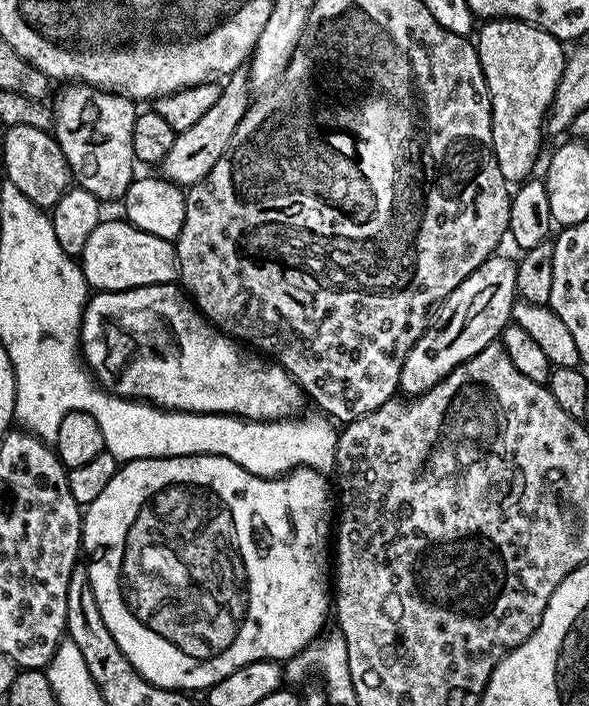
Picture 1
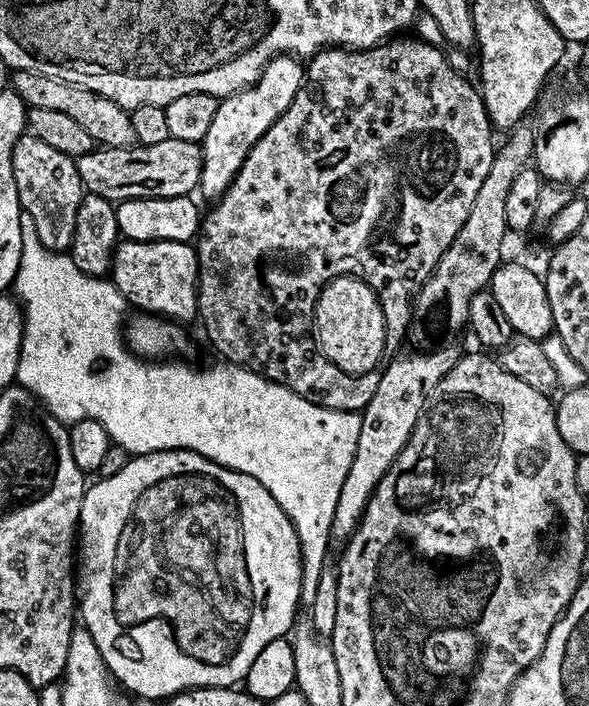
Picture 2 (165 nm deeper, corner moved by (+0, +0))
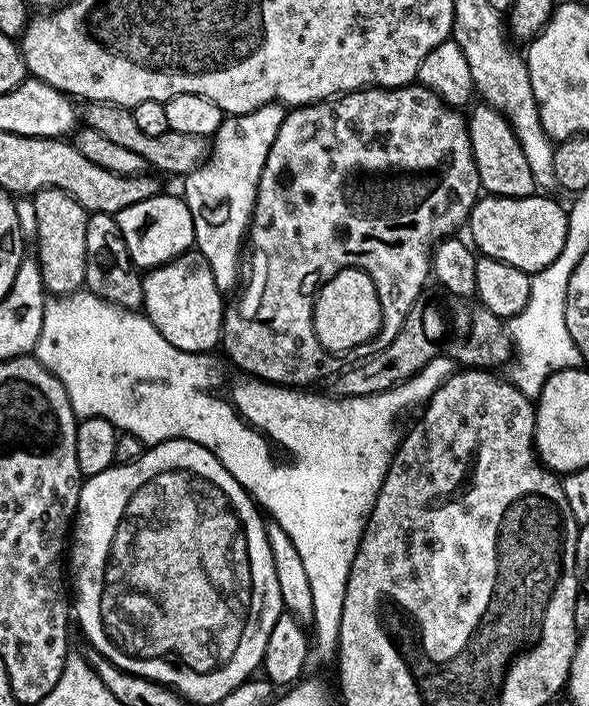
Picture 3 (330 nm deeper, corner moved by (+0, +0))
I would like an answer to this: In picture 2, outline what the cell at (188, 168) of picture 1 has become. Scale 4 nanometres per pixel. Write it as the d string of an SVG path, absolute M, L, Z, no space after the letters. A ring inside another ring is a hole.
M169 136L166 142L154 142L131 148L97 147L79 157L80 177L88 192L119 202L138 198L178 198L192 196L199 189L204 149L200 144Z

